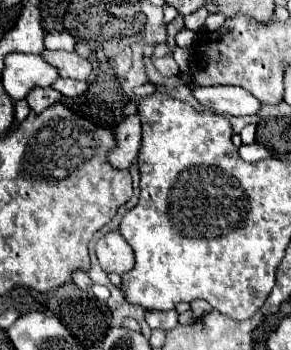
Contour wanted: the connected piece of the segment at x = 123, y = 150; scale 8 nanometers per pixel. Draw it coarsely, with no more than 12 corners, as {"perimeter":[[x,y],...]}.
{"perimeter":[[139,115],[125,117],[115,129],[107,161],[127,169],[141,143]]}

